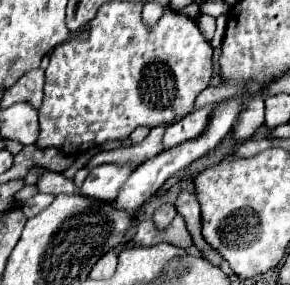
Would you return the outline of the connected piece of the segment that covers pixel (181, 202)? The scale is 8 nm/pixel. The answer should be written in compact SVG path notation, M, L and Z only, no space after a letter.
M183 190L183 192L177 196L177 200L175 200L175 208L177 208L177 212L185 218L187 228L189 228L189 232L191 232L191 236L193 236L195 246L197 246L199 250L207 252L207 256L205 256L207 260L211 260L211 262L215 262L215 264L221 264L219 252L213 250L213 248L203 240L203 236L201 236L201 224L199 224L201 208L199 208L199 200L197 200L195 192Z

